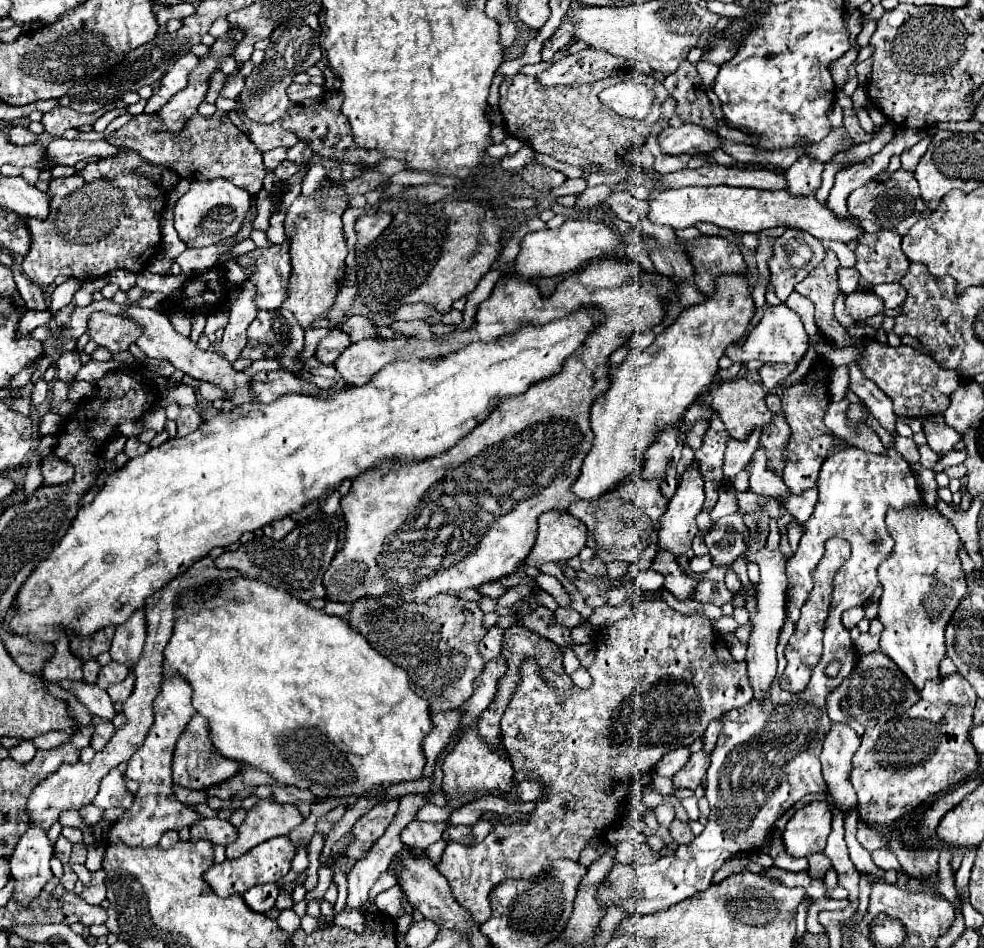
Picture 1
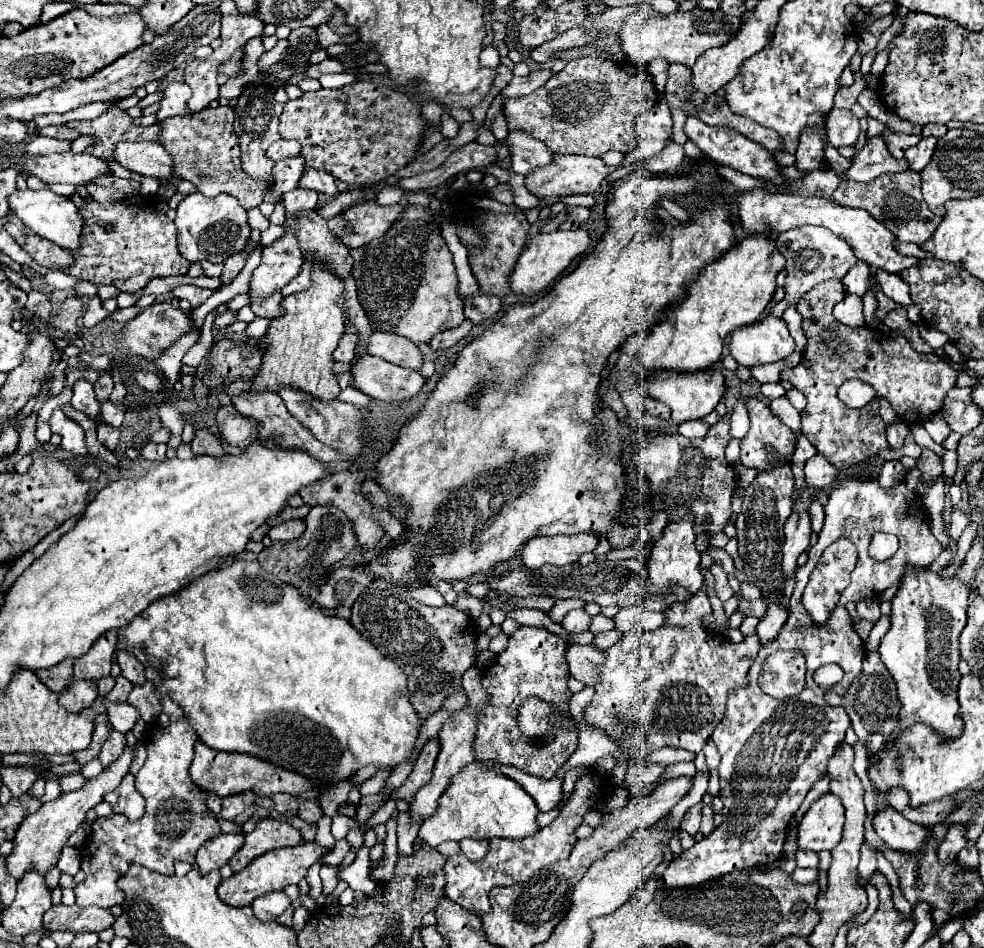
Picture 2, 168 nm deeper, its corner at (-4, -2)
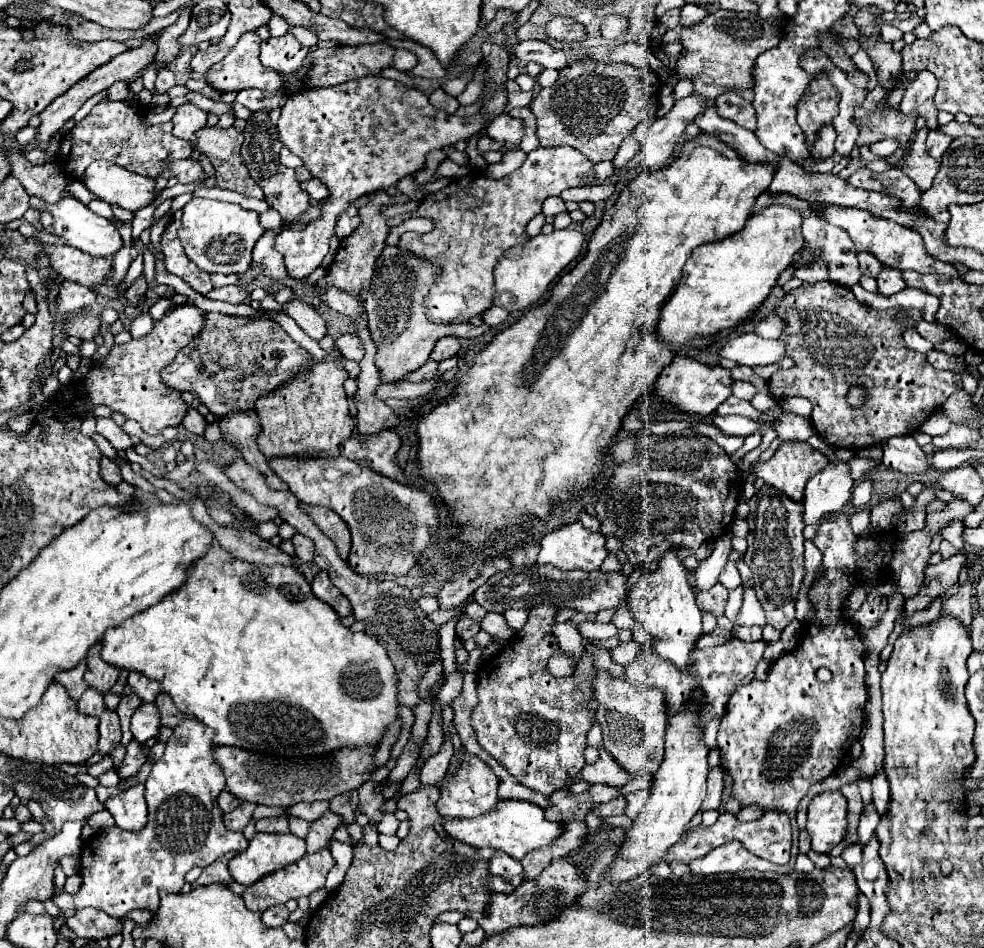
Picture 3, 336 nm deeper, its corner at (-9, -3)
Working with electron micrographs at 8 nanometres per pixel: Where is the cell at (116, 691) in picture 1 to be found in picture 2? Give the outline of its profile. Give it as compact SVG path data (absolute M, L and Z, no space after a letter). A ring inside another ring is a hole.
M146 681L144 685L134 687L132 693L128 695L128 703L138 709L140 717L142 717L146 723L154 721L154 719L160 715L160 711L162 711L160 697L156 695L154 685L152 685L150 681Z

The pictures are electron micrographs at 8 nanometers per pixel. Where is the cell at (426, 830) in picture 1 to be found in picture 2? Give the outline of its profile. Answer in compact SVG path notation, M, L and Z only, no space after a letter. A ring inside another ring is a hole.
M472 761L458 775L454 775L452 783L438 801L438 811L422 823L418 837L430 847L438 847L448 839L460 841L466 837L522 839L538 831L536 815L538 807L534 799L522 789L522 785L518 785L514 779L502 775L496 769L484 767L480 761Z

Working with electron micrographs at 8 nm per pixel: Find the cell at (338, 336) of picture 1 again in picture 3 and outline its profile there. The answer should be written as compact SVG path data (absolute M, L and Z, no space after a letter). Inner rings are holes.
M343 334L335 340L335 348L349 360L355 360L359 362L365 354L365 348L363 348L363 342L359 340L357 334Z

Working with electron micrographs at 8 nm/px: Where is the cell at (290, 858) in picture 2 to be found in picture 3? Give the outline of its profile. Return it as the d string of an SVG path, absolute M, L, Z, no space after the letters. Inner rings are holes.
M323 848L323 850L319 850L319 852L311 854L311 856L305 854L299 862L295 862L295 864L291 864L291 866L279 870L279 872L273 872L271 876L265 876L263 880L249 886L245 890L245 894L243 894L245 906L249 910L253 910L253 912L265 912L267 908L277 906L277 904L285 904L291 898L297 900L299 896L309 896L311 892L325 886L325 878L327 878L327 874L329 874L329 870L333 866L335 866L335 860L333 860L329 848Z

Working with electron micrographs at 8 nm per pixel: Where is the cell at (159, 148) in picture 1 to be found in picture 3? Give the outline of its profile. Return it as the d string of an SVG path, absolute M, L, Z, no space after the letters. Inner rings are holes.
M205 126L197 132L195 150L209 156L217 172L219 188L227 188L253 198L263 198L263 190L255 184L255 180L251 180L247 166L243 164L241 144L243 136L233 126L227 130Z

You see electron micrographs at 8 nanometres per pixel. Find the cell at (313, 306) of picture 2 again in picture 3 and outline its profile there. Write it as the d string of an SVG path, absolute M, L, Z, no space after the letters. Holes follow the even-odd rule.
M333 350L327 356L327 362L323 362L323 364L315 362L309 370L301 372L295 380L291 380L283 388L257 400L255 410L259 414L261 428L263 428L259 432L257 446L267 460L271 460L271 456L331 456L331 458L335 458L341 454L341 444L343 444L343 440L349 440L353 436L355 422L349 414L349 400L347 400L345 388L343 388L343 382L347 380L347 372L337 368L337 364L335 364L337 356L339 356L339 352Z

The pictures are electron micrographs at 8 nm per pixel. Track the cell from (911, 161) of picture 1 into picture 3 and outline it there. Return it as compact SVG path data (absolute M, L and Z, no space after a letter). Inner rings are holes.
M933 130L929 132L929 138L927 138L927 150L931 156L935 156L935 160L941 160L943 152L947 152L949 144L951 144L951 136L939 132L939 130Z

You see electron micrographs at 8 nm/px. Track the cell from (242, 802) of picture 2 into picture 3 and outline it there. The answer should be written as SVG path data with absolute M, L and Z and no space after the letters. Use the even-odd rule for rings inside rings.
M241 804L239 808L235 808L233 812L229 812L229 814L223 816L225 826L227 826L229 830L243 832L243 828L251 822L251 818L253 818L253 810L255 810L255 808L257 808L255 804Z

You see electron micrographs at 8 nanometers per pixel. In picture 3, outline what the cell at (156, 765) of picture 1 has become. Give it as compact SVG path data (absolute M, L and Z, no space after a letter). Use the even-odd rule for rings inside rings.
M195 718L183 720L177 728L173 728L173 736L167 740L165 754L153 764L151 776L145 782L145 798L149 802L149 822L143 830L127 834L125 830L113 826L97 832L89 838L81 848L81 872L83 878L81 890L73 896L75 908L97 908L107 912L113 918L121 918L127 912L139 908L157 912L159 908L159 892L179 892L185 884L185 874L195 866L209 866L213 860L219 860L227 852L243 852L247 848L247 840L239 832L231 832L223 824L223 812L217 806L217 798L223 784L223 770L215 764L211 752L215 750L213 744L215 732L201 724Z

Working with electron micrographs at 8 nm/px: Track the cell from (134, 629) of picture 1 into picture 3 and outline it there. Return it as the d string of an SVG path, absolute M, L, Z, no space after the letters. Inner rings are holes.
M129 672L129 686L143 702L153 702L161 692L161 684L157 680L151 680L139 672Z

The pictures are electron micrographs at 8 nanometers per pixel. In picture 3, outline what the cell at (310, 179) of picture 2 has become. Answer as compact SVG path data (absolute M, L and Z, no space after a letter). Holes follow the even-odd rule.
M349 206L337 220L337 238L343 240L347 236L351 236L351 232L355 232L355 228L359 228L359 214L355 206Z

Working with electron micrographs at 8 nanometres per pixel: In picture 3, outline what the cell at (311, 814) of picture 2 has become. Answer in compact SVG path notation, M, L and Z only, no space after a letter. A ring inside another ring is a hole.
M327 812L327 814L323 814L323 818L313 822L311 830L305 838L307 854L315 854L315 852L327 848L329 842L333 840L335 830L341 828L341 826L343 826L343 818L339 814L333 814L333 812Z

